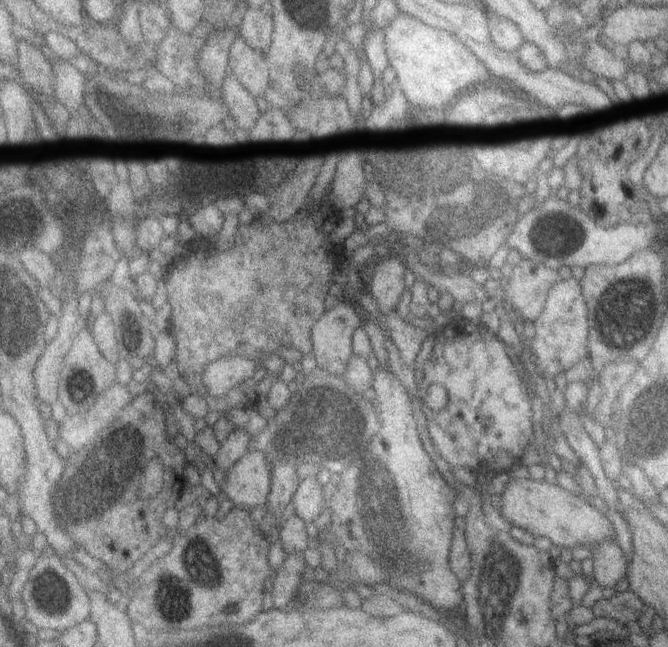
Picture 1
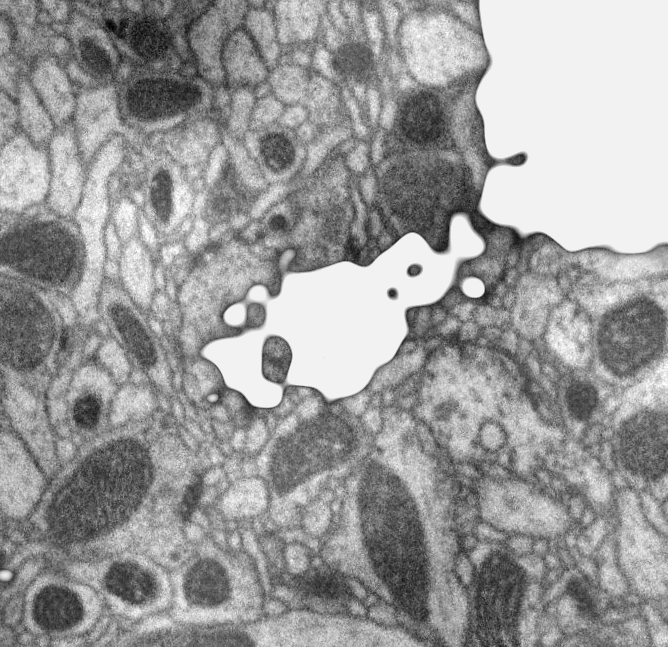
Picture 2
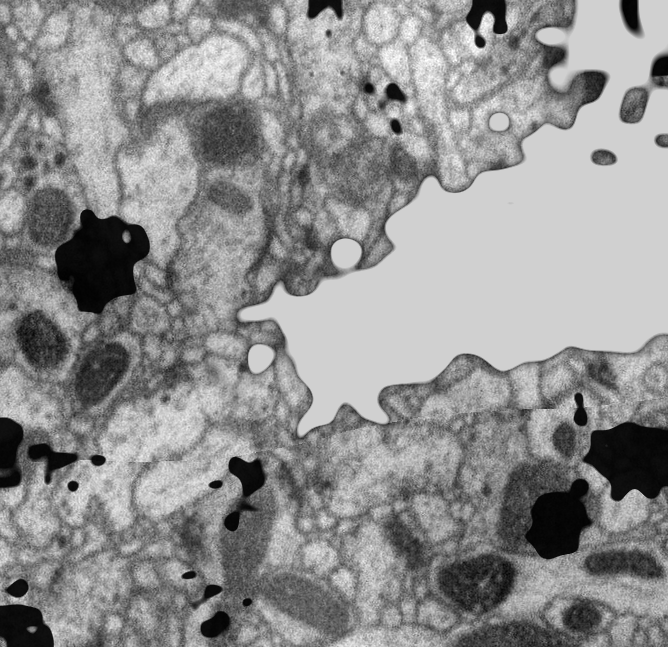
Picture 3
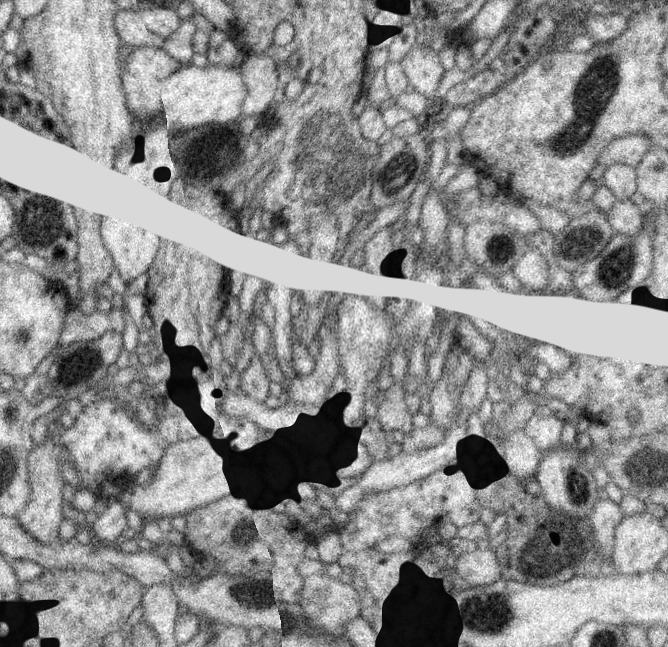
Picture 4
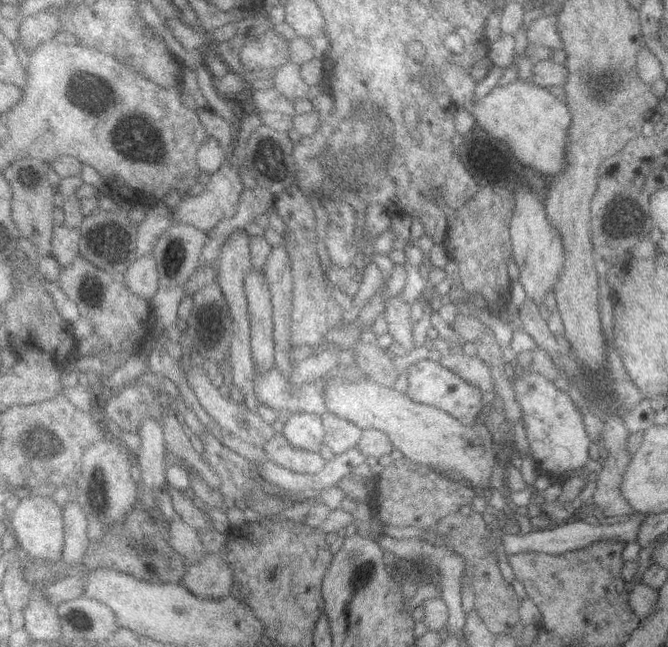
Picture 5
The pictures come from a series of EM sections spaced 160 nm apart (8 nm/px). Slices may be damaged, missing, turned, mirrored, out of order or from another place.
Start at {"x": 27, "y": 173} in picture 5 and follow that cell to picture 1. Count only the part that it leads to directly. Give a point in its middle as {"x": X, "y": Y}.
{"x": 16, "y": 102}

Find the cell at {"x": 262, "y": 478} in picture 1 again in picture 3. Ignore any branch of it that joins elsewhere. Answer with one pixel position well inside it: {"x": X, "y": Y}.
{"x": 430, "y": 510}

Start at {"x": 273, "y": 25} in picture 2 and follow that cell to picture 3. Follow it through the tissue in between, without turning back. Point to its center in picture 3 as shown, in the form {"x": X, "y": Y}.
{"x": 393, "y": 58}

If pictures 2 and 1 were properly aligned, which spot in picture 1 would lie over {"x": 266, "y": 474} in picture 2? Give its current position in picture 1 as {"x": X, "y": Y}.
{"x": 264, "y": 457}

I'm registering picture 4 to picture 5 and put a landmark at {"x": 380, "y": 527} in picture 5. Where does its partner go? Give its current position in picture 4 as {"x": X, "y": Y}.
{"x": 284, "y": 570}

